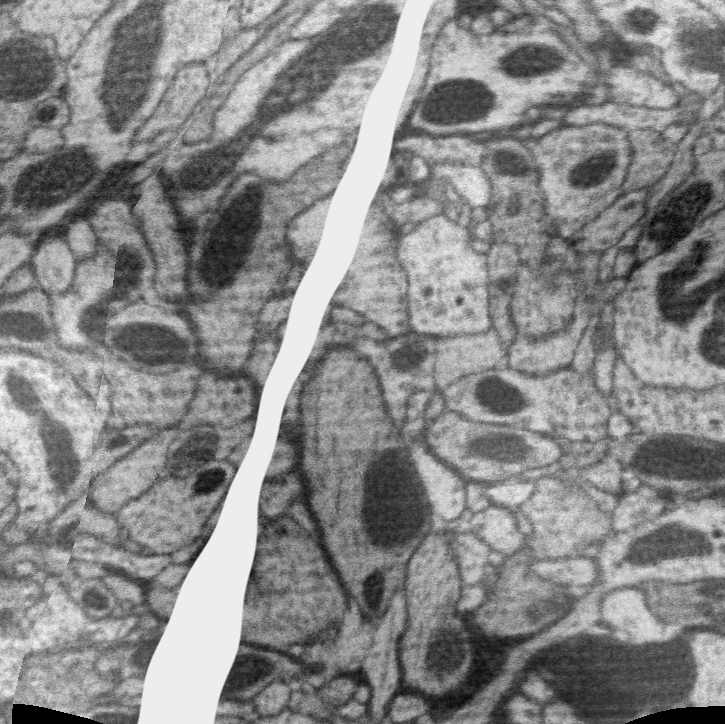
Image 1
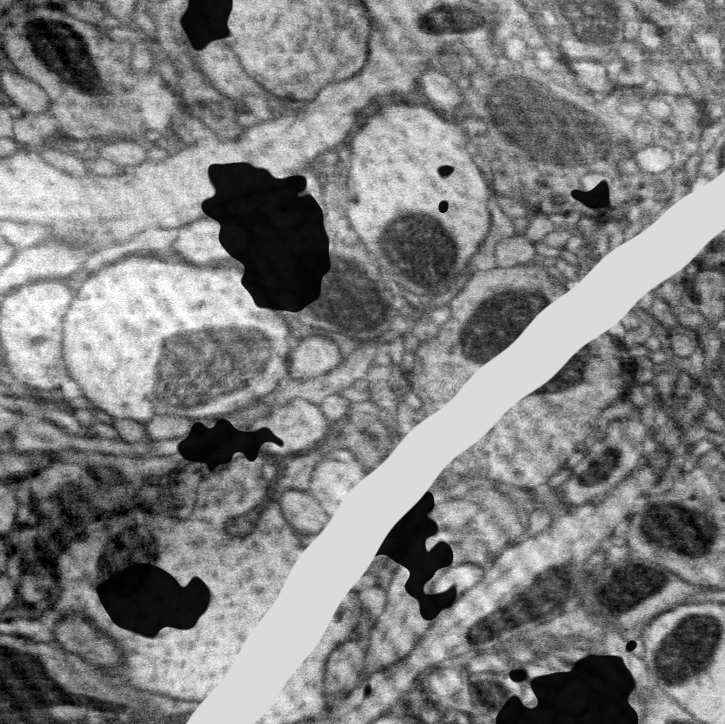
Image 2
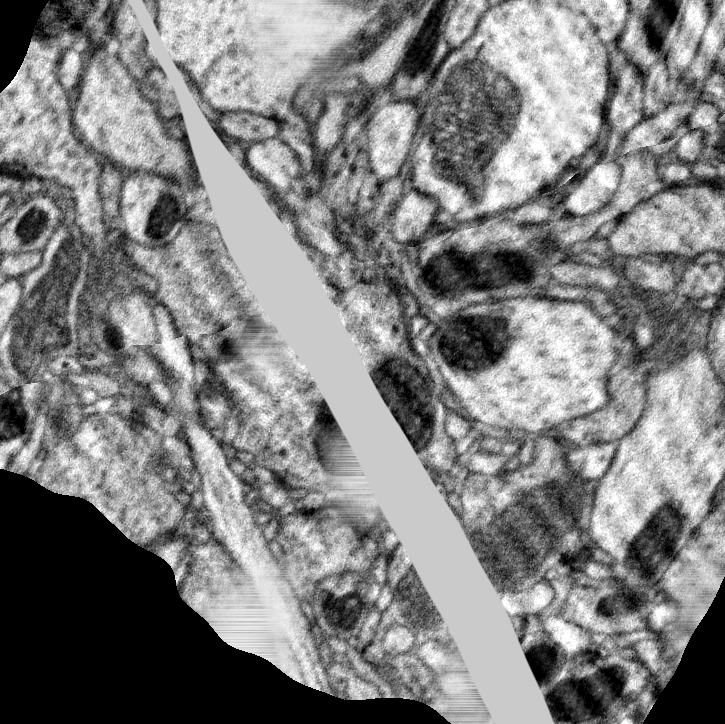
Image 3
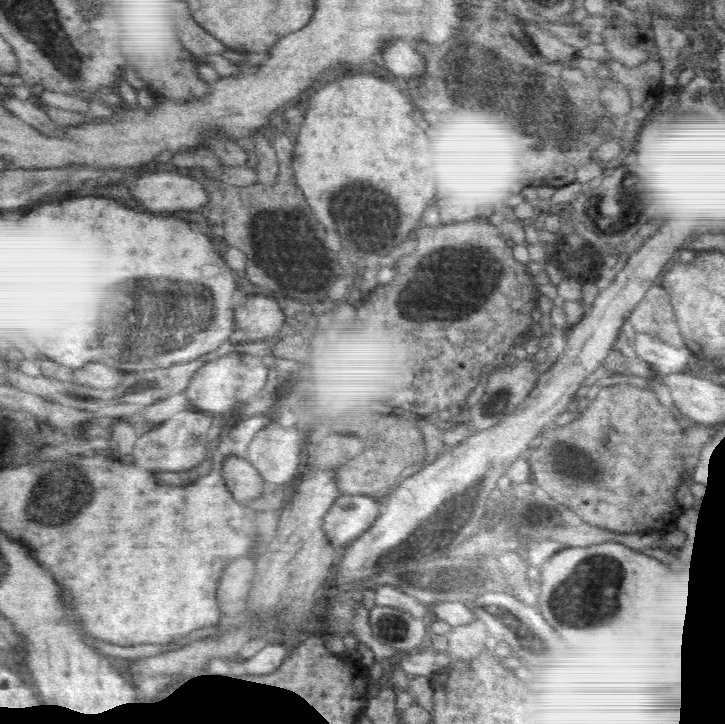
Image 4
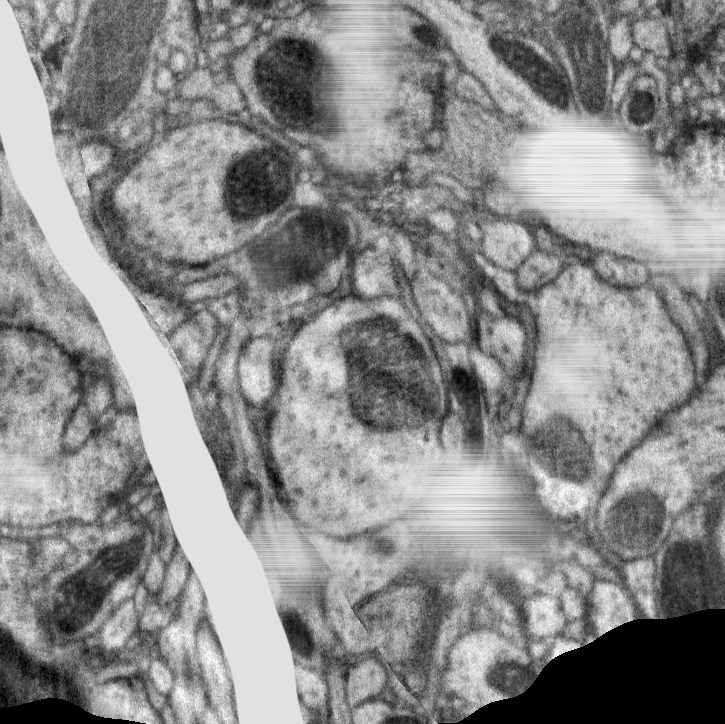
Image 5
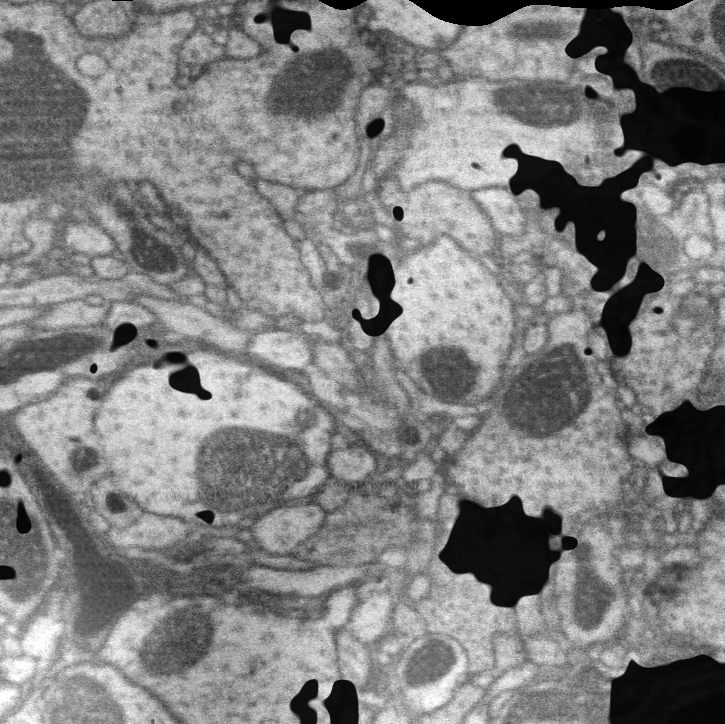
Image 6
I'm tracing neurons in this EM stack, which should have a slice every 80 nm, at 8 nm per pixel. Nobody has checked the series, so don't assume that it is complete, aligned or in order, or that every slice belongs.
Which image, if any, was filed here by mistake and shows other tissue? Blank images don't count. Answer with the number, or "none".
1

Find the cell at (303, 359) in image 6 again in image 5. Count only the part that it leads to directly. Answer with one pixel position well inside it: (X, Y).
(256, 381)

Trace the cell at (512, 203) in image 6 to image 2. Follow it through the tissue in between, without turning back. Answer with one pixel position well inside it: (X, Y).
(444, 96)

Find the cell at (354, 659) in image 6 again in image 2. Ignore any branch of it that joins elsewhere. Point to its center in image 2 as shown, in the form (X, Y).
(303, 512)

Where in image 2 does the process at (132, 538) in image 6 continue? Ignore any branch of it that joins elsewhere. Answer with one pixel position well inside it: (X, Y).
(165, 427)

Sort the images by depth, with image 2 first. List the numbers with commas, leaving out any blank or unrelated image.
2, 4, 5, 3, 6

